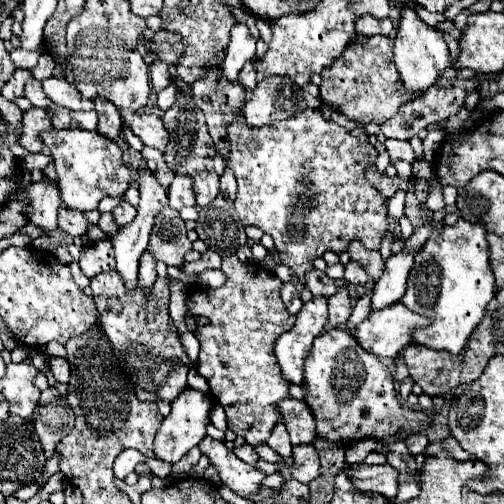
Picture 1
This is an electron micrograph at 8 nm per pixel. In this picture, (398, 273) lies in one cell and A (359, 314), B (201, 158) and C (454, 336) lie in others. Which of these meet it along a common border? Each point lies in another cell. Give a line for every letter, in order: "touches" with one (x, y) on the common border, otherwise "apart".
A: touches (370, 299)
B: apart
C: touches (407, 276)

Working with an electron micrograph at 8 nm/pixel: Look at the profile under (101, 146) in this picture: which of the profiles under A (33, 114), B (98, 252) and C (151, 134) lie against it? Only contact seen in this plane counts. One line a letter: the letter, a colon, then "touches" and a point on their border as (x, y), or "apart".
A: touches (42, 140)
B: apart
C: apart

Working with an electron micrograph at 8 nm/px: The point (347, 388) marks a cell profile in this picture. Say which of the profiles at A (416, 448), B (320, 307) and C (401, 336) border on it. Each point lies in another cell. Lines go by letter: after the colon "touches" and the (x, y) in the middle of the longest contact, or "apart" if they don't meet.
A: touches (416, 431)
B: touches (308, 355)
C: touches (363, 347)

